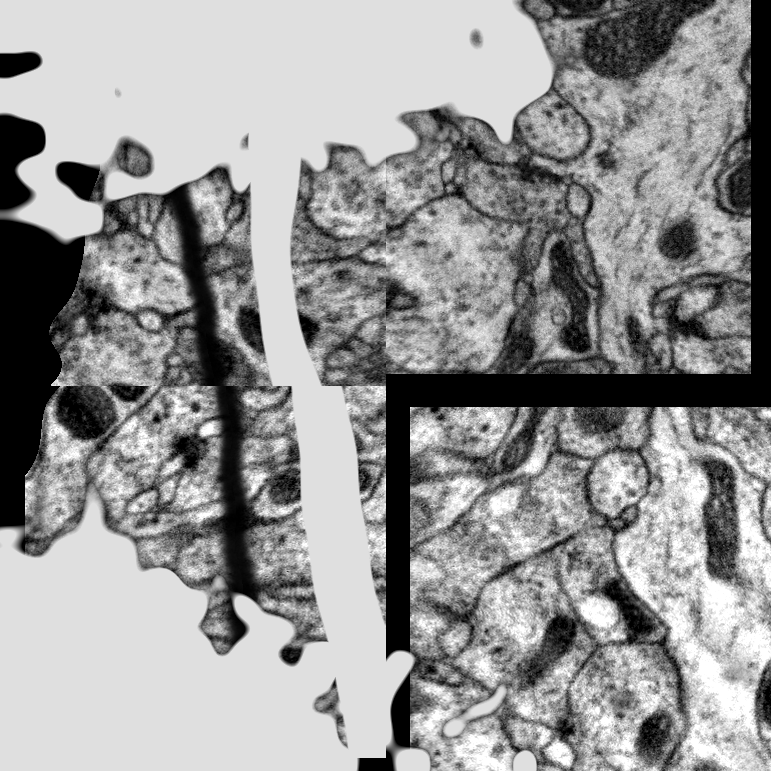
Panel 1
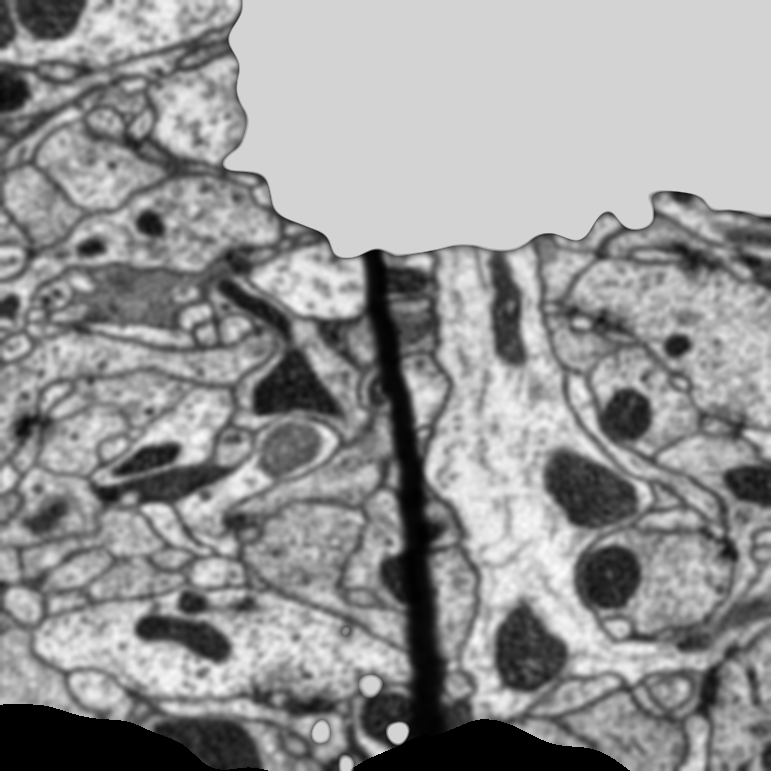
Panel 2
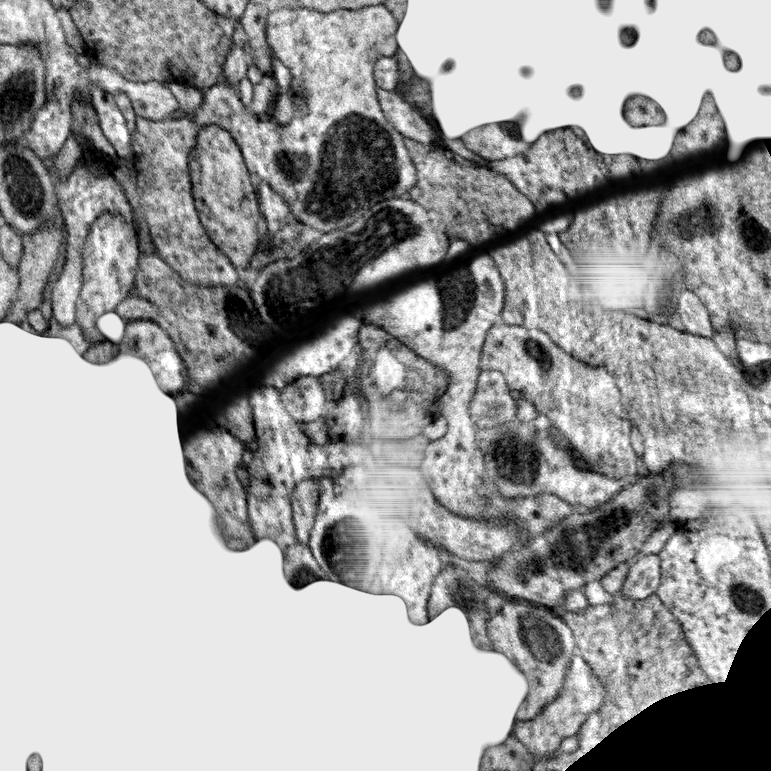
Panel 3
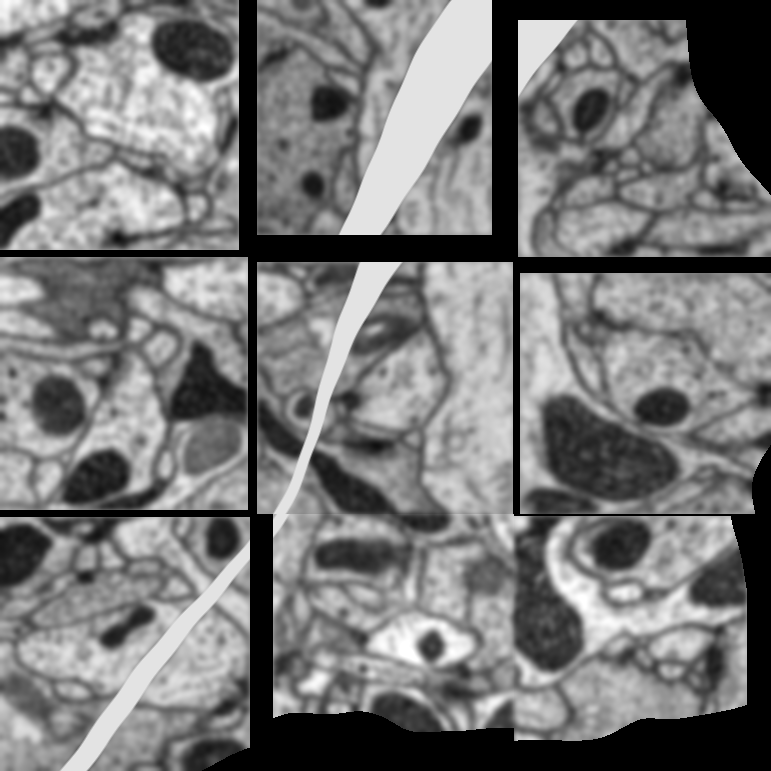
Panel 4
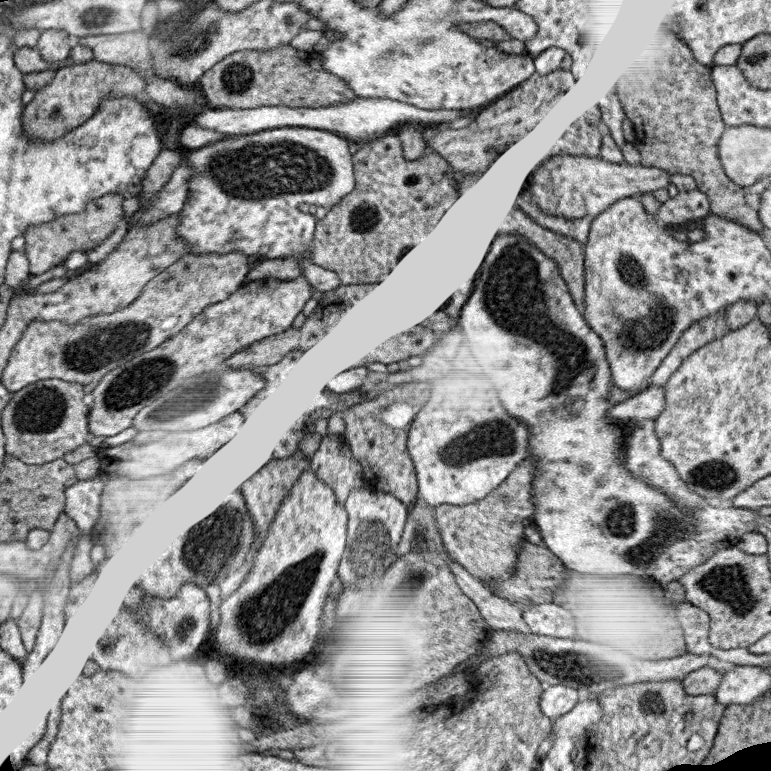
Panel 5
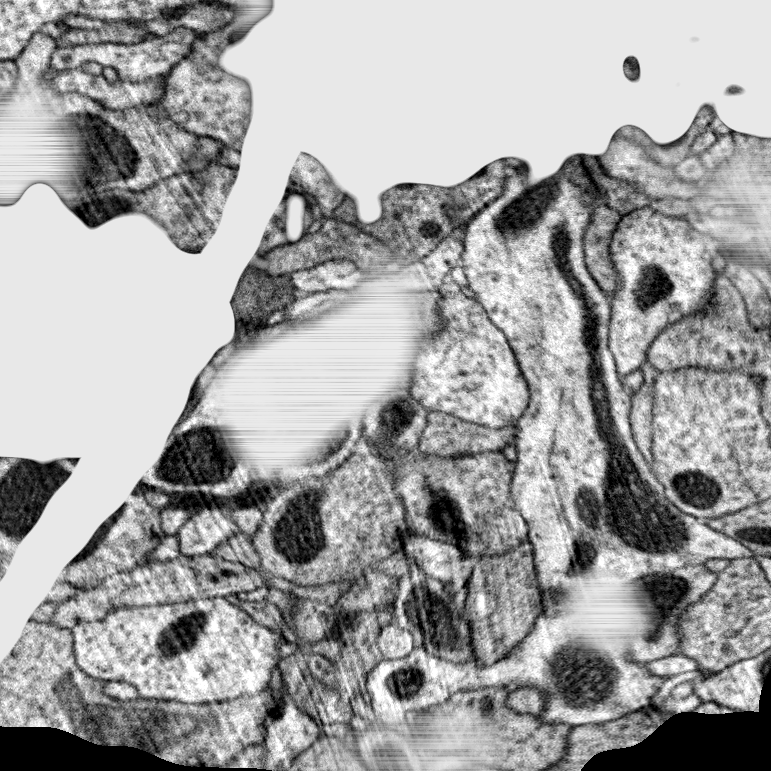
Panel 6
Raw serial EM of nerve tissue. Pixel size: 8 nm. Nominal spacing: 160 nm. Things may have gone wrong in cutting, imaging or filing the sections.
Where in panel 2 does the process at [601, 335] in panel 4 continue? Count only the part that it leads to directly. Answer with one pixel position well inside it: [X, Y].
[558, 268]

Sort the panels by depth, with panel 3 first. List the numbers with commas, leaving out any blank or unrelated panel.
3, 5, 6, 4, 2, 1

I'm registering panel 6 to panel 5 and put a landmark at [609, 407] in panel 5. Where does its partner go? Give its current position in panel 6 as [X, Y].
[601, 371]

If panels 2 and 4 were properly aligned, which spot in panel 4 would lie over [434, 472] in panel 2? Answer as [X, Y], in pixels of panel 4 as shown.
[438, 473]

